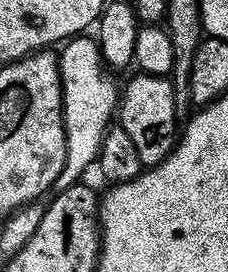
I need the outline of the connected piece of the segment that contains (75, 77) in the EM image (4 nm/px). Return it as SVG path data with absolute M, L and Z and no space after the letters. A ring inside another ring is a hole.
M74 36L68 39L59 50L61 109L69 112L73 106L73 98L82 98L85 101L85 106L81 106L77 110L77 130L79 133L85 134L86 140L89 141L86 146L81 146L77 150L76 132L73 131L73 128L66 129L67 156L65 157L65 167L57 178L57 186L61 188L74 185L80 179L77 177L89 165L92 167L96 163L105 132L114 121L115 111L119 106L119 86L118 83L113 83L114 75L107 72L102 63L101 48L92 37L85 37L89 36Z

